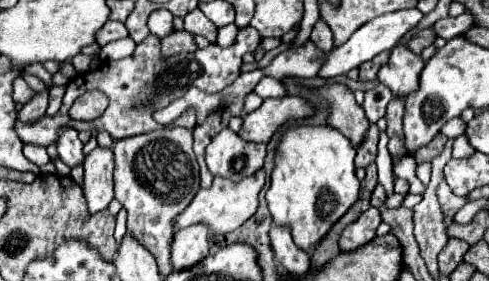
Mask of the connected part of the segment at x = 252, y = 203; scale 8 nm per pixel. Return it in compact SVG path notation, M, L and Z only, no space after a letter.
M260 169L258 173L254 173L252 177L246 177L238 183L224 179L224 177L214 177L212 185L208 189L200 189L192 203L186 207L186 211L182 211L182 215L178 215L178 219L174 219L174 231L192 227L192 225L206 225L214 235L220 233L228 233L234 231L236 227L240 227L246 219L250 219L256 209L258 209L258 193L264 185L264 171Z

